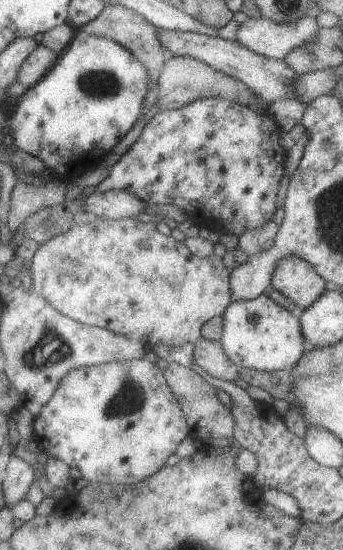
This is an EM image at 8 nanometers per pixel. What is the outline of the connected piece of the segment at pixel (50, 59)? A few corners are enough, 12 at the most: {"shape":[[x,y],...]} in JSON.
{"shape":[[40,43],[18,83],[33,88],[54,69],[58,54]]}

